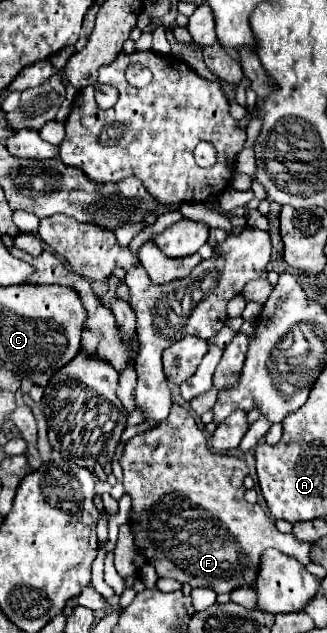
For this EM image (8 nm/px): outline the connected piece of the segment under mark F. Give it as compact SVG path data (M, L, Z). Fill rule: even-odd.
M173 406L167 420L159 428L137 434L131 438L119 460L123 468L123 486L131 496L131 526L135 544L141 556L155 568L159 578L173 578L195 586L209 586L217 594L231 592L237 586L255 584L259 570L259 556L265 548L277 548L287 556L297 558L301 564L309 564L311 544L295 540L293 534L283 534L275 528L275 522L263 512L259 504L249 504L243 494L243 478L247 476L247 464L235 456L211 452L205 446L205 434L195 424L195 418L181 406Z

